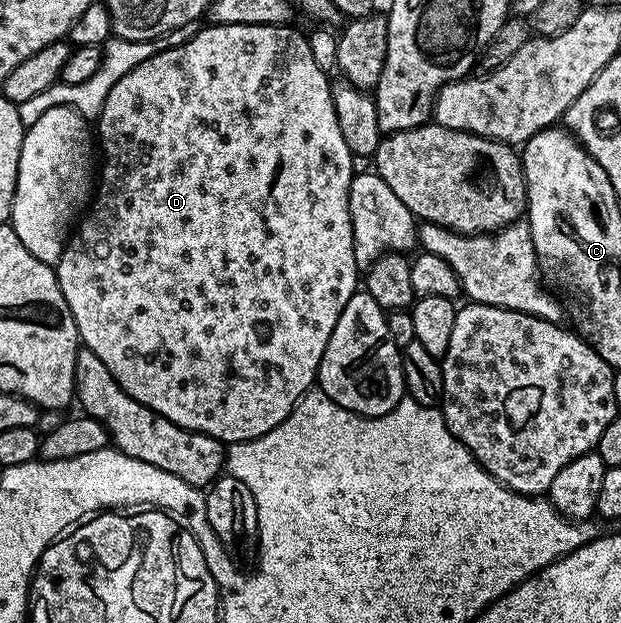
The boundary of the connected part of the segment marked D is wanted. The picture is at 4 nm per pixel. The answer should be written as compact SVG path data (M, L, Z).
M212 24L203 26L196 31L193 38L189 38L184 44L178 44L172 48L166 48L163 52L152 51L145 58L145 62L132 64L127 71L109 90L105 98L105 106L97 117L97 148L101 153L101 167L97 172L97 191L86 209L85 215L78 221L77 227L72 231L68 241L63 245L63 253L58 264L54 265L55 277L59 280L61 294L65 294L65 302L69 302L69 310L73 314L73 322L77 322L79 339L82 347L93 350L105 366L117 378L117 382L137 402L149 406L157 414L169 418L182 428L188 428L194 432L203 432L214 440L223 441L224 445L241 443L245 440L256 439L268 434L288 414L294 410L304 394L316 383L321 358L325 354L325 346L329 346L329 334L333 334L333 326L337 326L337 318L341 318L341 310L345 310L345 302L357 291L358 282L361 280L361 269L355 264L353 258L353 226L349 218L349 186L353 175L353 157L349 146L345 146L345 137L341 135L341 126L337 126L337 114L333 106L331 90L332 81L327 81L328 73L317 66L310 50L310 42L306 35L298 32L292 26L280 26L278 24Z

